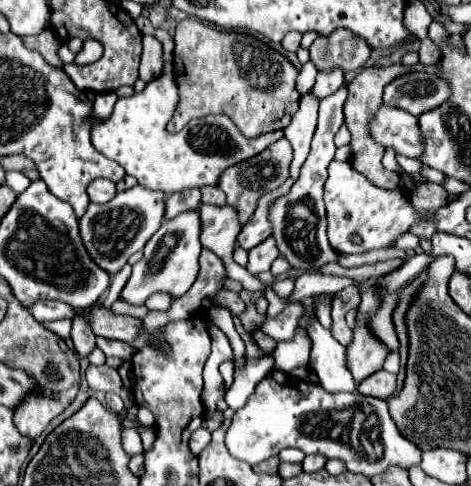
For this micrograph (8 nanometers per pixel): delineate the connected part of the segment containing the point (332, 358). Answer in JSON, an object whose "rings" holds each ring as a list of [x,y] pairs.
{"rings":[[[309,319],[309,335],[313,339],[309,367],[317,373],[321,387],[329,393],[355,391],[353,377],[345,371],[345,347],[333,339],[329,329],[313,319]]]}

